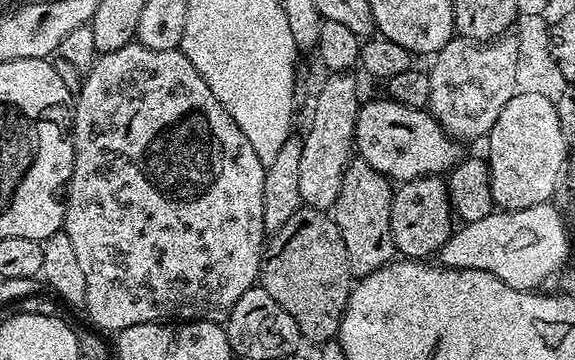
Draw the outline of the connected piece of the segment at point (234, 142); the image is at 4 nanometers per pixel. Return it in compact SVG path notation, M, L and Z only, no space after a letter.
M133 41L122 49L103 52L88 68L75 96L72 144L74 165L66 188L62 229L74 244L82 274L86 276L88 288L83 306L88 307L91 326L104 333L118 333L122 329L130 329L130 325L157 321L227 320L238 297L242 297L246 289L257 286L260 278L260 260L266 246L262 197L266 164L260 160L258 153L254 153L250 141L246 141L246 133L234 125L234 117L230 117L230 113L222 109L218 97L210 93L210 85L198 77L198 69L190 65L183 51L159 51Z

